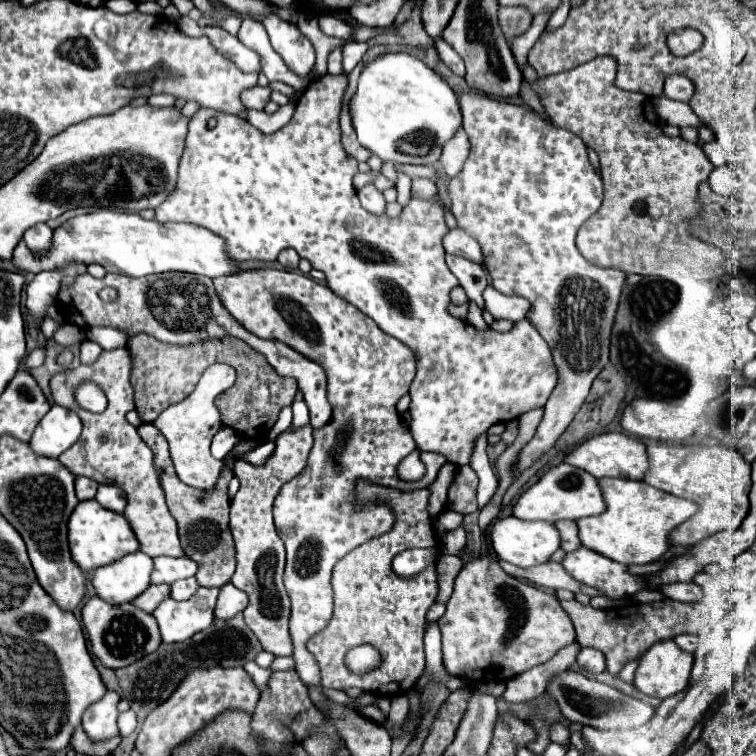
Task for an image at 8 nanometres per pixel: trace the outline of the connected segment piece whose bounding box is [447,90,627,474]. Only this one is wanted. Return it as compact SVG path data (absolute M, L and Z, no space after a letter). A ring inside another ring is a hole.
M459 92L459 104L463 112L463 130L471 140L471 154L463 170L451 178L447 186L451 212L457 220L457 226L469 232L481 244L493 288L503 294L523 296L533 304L527 318L533 322L545 342L549 342L559 372L559 382L553 390L553 396L549 396L545 404L543 420L535 436L519 452L515 474L521 474L555 446L559 436L583 406L593 380L607 366L611 328L627 274L623 270L591 264L575 246L579 226L599 210L603 198L601 176L589 164L587 146L581 142L581 138L569 130L549 126L529 106L493 98L483 92ZM539 298L551 306L553 318L539 316Z

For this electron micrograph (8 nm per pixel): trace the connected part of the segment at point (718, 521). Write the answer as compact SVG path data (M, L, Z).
M649 444L649 472L645 482L663 490L667 494L689 498L697 502L701 508L693 520L687 520L679 528L673 530L671 542L673 546L693 546L703 538L709 538L721 530L737 530L743 518L749 512L749 490L751 490L751 464L745 458L729 448L729 446L705 446L705 444Z

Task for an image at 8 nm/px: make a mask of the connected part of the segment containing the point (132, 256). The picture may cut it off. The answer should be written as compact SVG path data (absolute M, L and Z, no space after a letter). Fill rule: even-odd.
M101 208L87 216L75 216L53 230L51 248L45 252L29 252L23 240L13 252L13 264L19 272L39 274L45 270L63 270L69 264L101 264L109 272L127 276L147 276L139 272L189 272L209 278L239 272L235 262L225 254L225 240L195 224L161 224L157 220L143 220L139 214L117 212Z

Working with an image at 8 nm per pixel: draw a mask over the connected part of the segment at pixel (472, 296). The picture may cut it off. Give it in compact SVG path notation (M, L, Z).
M447 254L447 266L457 276L459 286L465 290L467 298L483 308L483 290L487 288L487 270L481 264L475 264L465 258Z

